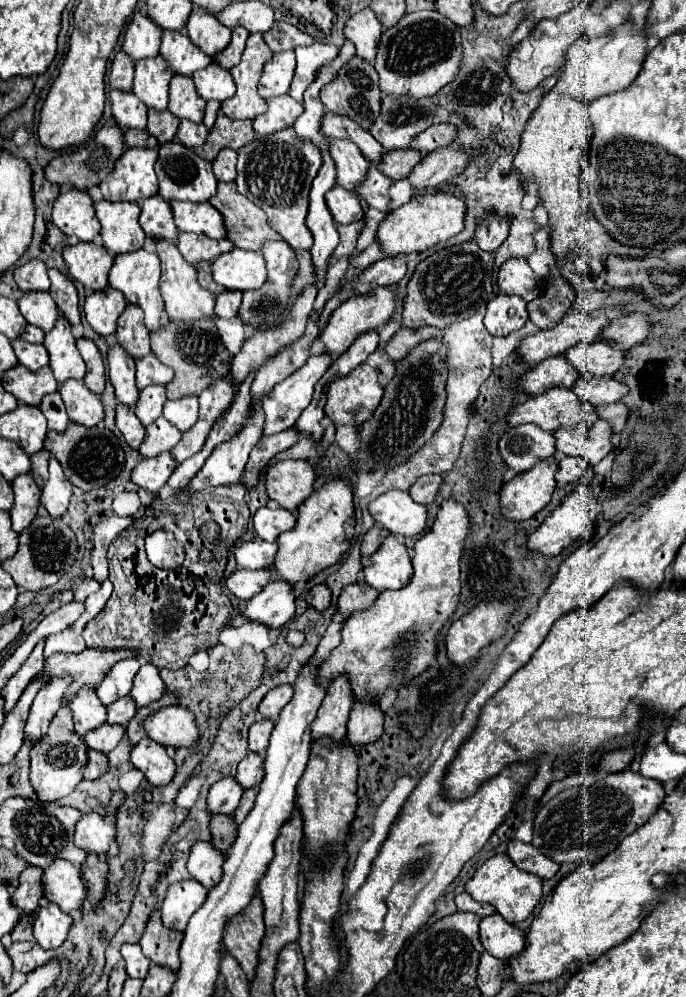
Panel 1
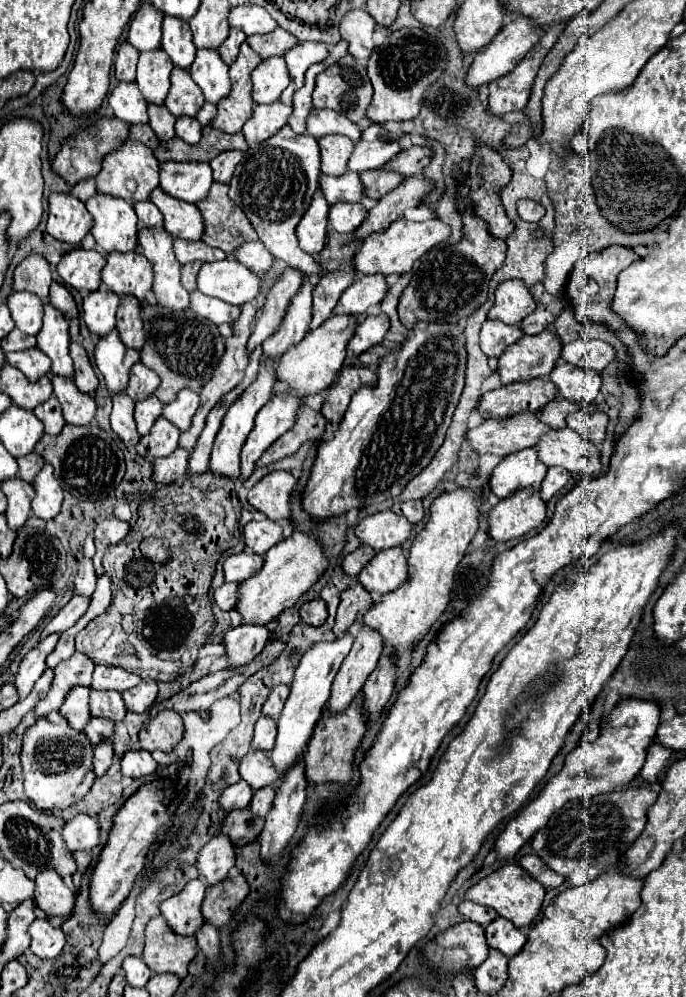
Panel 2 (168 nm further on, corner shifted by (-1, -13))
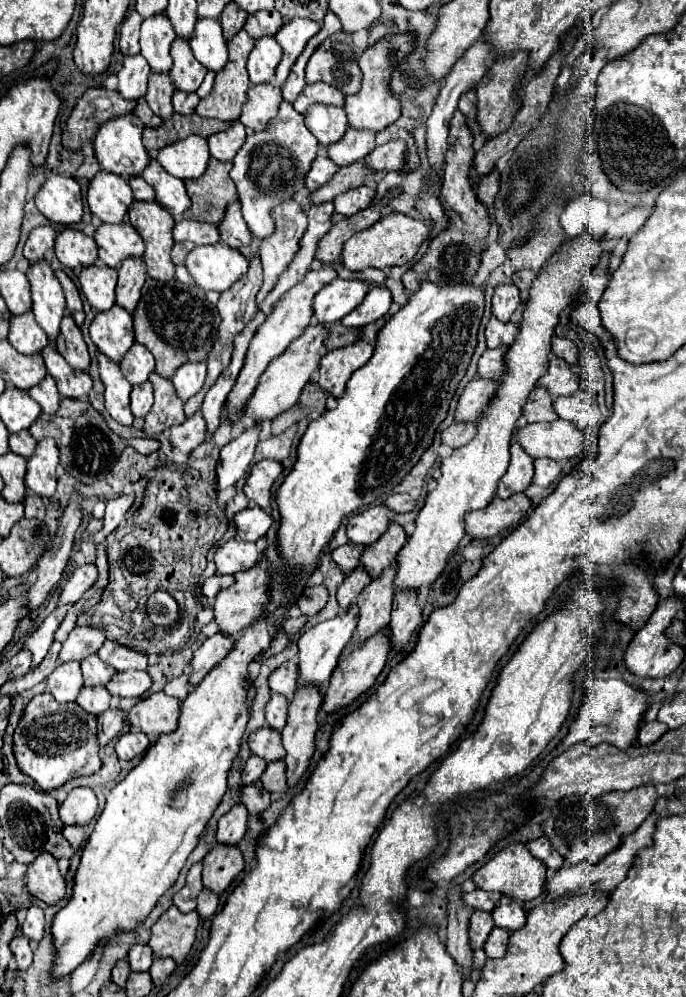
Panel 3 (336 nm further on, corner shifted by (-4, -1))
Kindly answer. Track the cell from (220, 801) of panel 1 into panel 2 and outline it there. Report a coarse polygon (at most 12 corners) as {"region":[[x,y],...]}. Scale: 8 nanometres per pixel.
{"region":[[245,781],[227,787],[219,807],[229,813],[245,809],[253,797]]}

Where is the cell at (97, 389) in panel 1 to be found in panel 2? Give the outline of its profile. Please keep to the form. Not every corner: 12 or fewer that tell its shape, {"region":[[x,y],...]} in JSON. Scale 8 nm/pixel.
{"region":[[79,343],[69,351],[75,363],[75,385],[83,393],[99,387],[99,379]]}

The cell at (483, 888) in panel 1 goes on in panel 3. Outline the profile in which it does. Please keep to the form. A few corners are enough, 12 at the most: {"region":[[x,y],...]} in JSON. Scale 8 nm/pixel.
{"region":[[524,843],[494,853],[474,875],[520,903],[544,891],[546,865]]}

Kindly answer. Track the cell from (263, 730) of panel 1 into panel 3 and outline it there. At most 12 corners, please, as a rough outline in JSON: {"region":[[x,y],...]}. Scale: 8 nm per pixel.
{"region":[[272,693],[266,705],[266,723],[282,731],[286,725],[288,699]]}

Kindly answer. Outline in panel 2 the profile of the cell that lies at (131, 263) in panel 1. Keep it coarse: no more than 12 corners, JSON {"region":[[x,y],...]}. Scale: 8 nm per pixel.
{"region":[[137,251],[107,255],[101,279],[147,303],[153,269]]}

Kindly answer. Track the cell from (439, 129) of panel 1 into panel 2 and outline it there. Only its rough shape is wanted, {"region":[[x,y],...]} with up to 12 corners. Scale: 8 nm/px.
{"region":[[411,147],[383,169],[403,177],[419,175],[429,165],[429,147]]}

